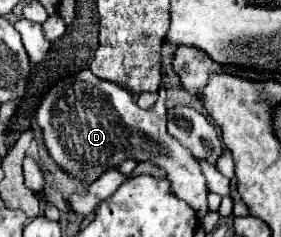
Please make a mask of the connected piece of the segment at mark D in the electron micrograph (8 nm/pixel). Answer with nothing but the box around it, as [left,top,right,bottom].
[35,69,207,219]

